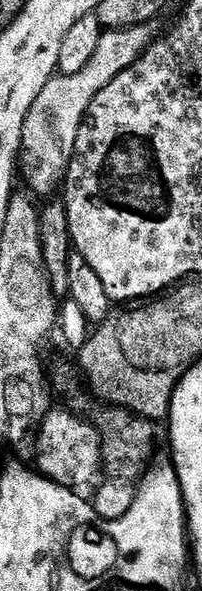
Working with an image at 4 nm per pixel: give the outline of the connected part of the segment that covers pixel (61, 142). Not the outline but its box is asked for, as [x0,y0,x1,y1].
[21,24,156,198]

